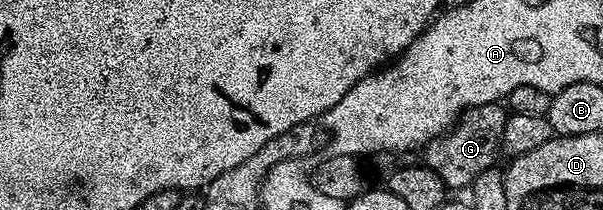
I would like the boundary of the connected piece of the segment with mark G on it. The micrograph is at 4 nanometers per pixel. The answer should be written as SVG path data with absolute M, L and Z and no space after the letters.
M502 102L477 105L462 112L450 131L442 138L433 139L427 144L426 166L431 167L433 173L441 177L441 181L448 189L470 188L471 182L481 173L485 173L485 169L496 166L495 154L498 156L501 151L508 114L508 108Z

